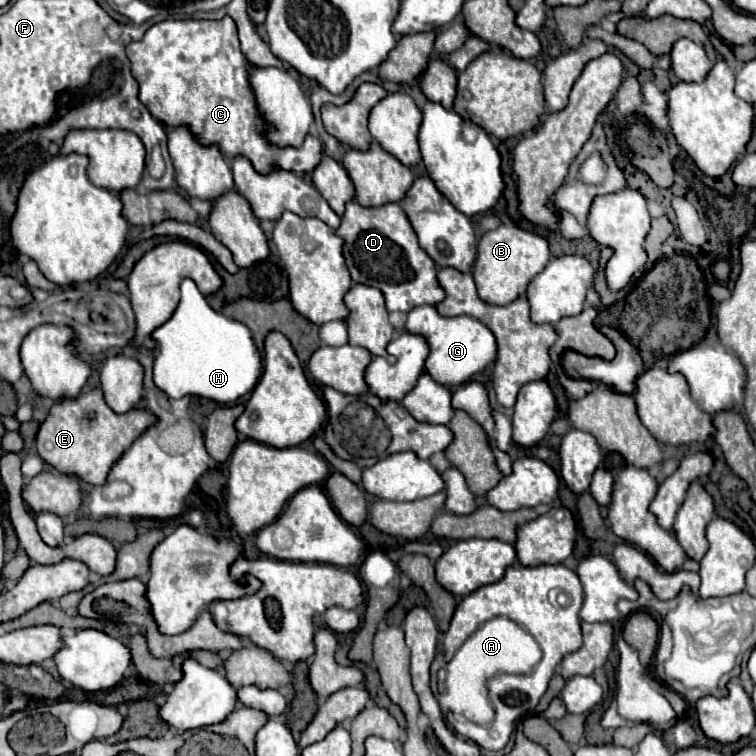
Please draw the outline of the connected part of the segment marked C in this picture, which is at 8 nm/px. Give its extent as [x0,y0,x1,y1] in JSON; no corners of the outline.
[127,15,321,173]

